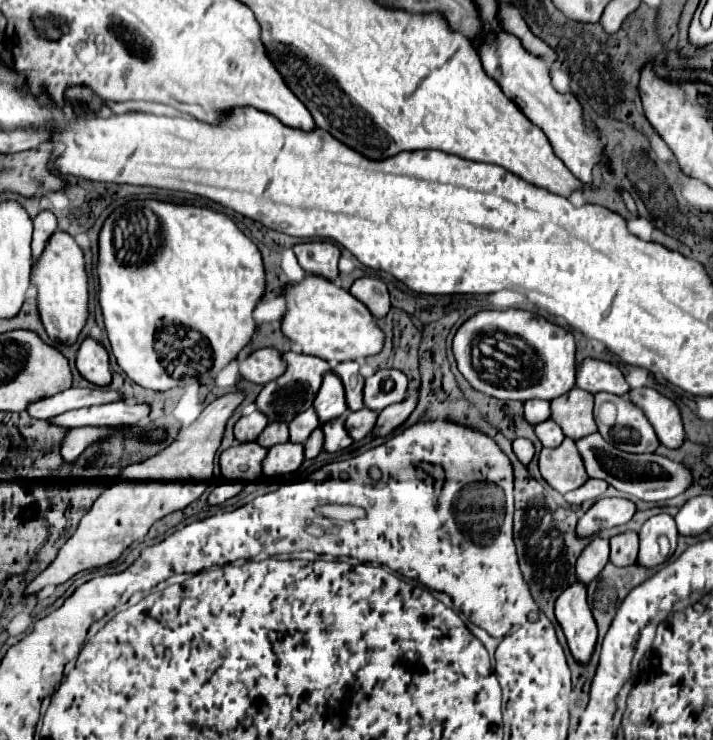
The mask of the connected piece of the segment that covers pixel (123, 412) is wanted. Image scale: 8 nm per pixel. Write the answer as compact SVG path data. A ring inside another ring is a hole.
M107 403L99 407L89 407L81 411L67 411L63 415L57 415L51 419L55 425L63 427L83 427L83 425L95 425L95 427L121 427L121 425L137 425L141 419L147 419L151 413L151 407L145 403Z

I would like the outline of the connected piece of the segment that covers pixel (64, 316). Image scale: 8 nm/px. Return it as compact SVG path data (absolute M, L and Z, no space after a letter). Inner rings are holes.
M41 211L33 219L33 269L31 269L31 283L37 289L37 309L45 331L51 339L61 343L75 343L79 331L87 319L87 299L89 299L89 283L85 273L85 259L83 251L73 239L73 235L57 229L57 217L51 211ZM47 241L47 245L45 245ZM45 247L45 251L43 251ZM43 251L43 253L41 253Z

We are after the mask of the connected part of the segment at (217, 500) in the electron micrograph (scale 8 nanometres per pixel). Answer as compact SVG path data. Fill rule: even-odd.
M221 481L221 483L217 483L217 485L211 489L211 493L209 493L209 505L221 505L223 501L235 497L241 489L243 489L243 483Z

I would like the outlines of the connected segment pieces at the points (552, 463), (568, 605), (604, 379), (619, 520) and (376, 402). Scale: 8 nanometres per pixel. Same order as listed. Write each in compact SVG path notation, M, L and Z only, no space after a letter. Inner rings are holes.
M565 437L559 447L541 451L539 471L543 479L561 495L581 487L589 479L581 455L569 437Z
M573 583L559 595L555 617L567 637L575 661L587 663L597 645L597 623L593 623L583 583Z
M589 357L577 365L577 387L589 393L607 391L613 395L625 395L629 391L629 385L617 365Z
M599 499L577 523L577 537L591 537L599 529L625 525L635 515L635 505L629 499Z
M381 369L365 379L365 407L383 411L407 397L407 377L399 369Z

